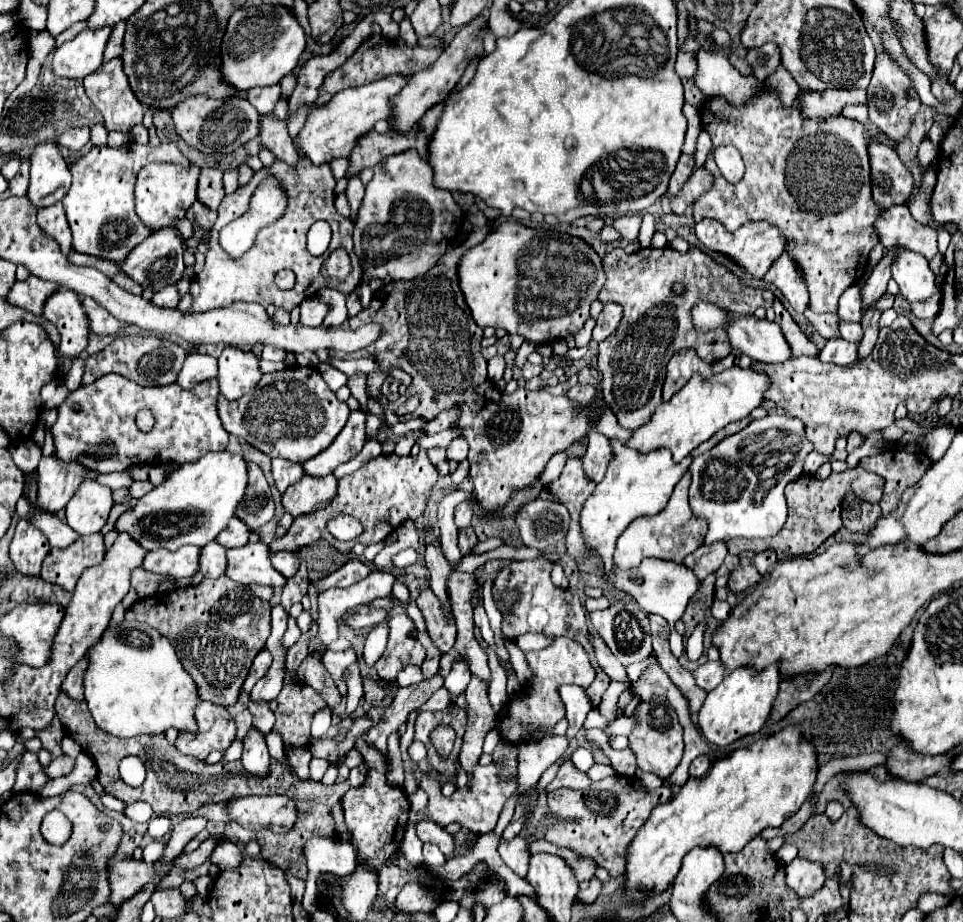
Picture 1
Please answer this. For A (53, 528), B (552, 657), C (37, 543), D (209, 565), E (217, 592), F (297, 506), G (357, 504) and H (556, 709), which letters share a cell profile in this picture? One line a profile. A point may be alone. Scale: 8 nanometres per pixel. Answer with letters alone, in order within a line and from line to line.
A
B H
C
D
E
F
G

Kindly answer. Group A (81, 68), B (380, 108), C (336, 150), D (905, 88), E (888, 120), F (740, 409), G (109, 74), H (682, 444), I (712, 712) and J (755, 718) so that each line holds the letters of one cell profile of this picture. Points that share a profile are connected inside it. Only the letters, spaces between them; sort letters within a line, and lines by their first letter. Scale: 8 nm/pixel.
A
B C
D E
F H
G
I J

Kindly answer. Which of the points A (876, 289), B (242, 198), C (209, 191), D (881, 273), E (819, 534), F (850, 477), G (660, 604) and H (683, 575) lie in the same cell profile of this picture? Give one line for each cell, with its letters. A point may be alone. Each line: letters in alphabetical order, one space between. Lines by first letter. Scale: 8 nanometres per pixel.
A D
B
C
E F
G H

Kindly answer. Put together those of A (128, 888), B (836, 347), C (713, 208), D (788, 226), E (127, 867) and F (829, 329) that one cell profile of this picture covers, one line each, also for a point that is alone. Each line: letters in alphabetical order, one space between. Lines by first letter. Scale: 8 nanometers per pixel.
A E
B
C D
F

